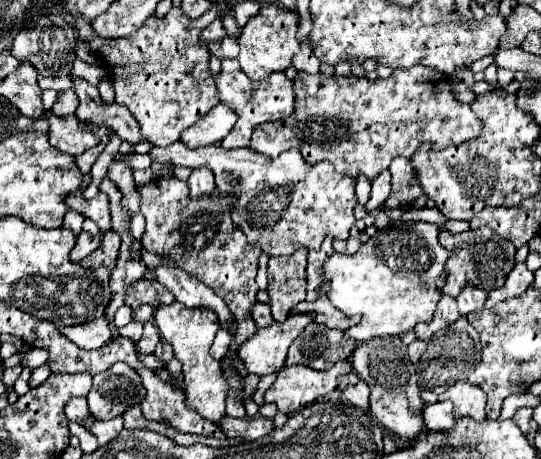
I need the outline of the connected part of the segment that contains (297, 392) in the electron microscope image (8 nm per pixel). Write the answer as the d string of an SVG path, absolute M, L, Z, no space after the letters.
M337 363L329 371L295 365L279 371L275 383L265 393L265 403L275 403L277 411L291 415L301 407L315 403L319 397L337 389L337 377L345 373L345 365Z

